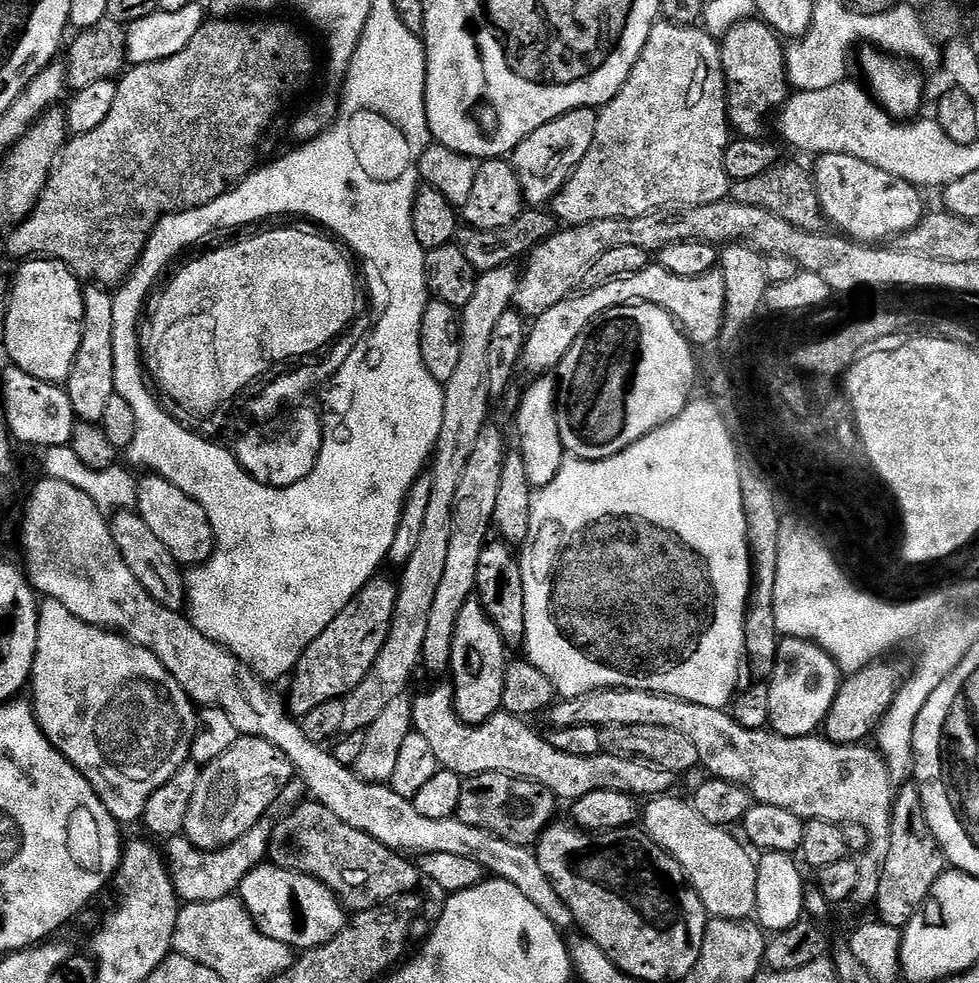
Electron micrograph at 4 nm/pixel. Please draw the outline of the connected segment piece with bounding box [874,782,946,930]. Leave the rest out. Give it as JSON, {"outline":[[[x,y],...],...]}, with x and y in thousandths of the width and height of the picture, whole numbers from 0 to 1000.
{"outline":[[[935,797],[918,799],[911,815],[909,869],[905,872],[905,881],[901,881],[901,897],[897,897],[894,931],[905,942],[923,945],[942,918],[946,918],[954,897],[958,897],[964,886],[964,866],[960,864],[958,852],[954,852],[954,844],[950,844],[950,836],[942,820],[942,808]]]}

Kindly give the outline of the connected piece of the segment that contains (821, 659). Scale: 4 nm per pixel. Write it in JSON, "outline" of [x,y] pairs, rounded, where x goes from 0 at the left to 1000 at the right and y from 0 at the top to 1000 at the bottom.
{"outline":[[[800,648],[793,662],[792,680],[784,692],[788,744],[801,750],[830,748],[841,738],[859,691],[860,686],[849,664],[840,662],[825,651]]]}

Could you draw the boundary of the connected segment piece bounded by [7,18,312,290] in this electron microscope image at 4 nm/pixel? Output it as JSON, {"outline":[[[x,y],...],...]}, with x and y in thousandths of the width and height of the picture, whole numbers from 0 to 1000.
{"outline":[[[217,18],[204,27],[202,35],[194,39],[194,47],[178,59],[165,59],[165,63],[149,63],[132,68],[122,78],[116,96],[116,108],[104,128],[92,132],[92,136],[74,138],[57,165],[53,176],[35,210],[35,214],[21,228],[7,237],[8,256],[23,267],[30,262],[48,262],[68,269],[74,278],[86,287],[117,295],[131,284],[131,280],[139,274],[139,268],[147,256],[153,238],[159,233],[159,227],[166,220],[179,216],[198,214],[202,210],[210,210],[210,205],[219,205],[219,201],[227,201],[227,197],[237,194],[246,187],[263,170],[261,158],[266,155],[266,145],[274,134],[274,129],[282,122],[282,117],[290,110],[290,105],[314,83],[319,77],[319,49],[315,41],[298,24],[282,18]]]}

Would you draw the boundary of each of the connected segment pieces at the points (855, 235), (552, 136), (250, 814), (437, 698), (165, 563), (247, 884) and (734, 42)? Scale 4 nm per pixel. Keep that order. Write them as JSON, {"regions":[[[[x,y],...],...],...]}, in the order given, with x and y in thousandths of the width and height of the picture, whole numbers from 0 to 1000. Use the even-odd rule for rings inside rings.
{"regions":[[[[841,157],[837,160],[838,163],[831,170],[831,182],[834,184],[834,192],[836,193],[836,201],[838,202],[838,213],[842,215],[842,223],[847,229],[851,228],[851,233],[861,234],[869,243],[875,246],[907,246],[910,240],[915,242],[922,241],[924,236],[928,236],[934,230],[938,230],[938,226],[946,218],[946,211],[944,212],[944,203],[941,192],[937,191],[935,187],[925,185],[921,181],[913,181],[913,177],[905,177],[905,173],[897,173],[897,169],[889,169],[889,165],[880,165],[880,161],[868,161],[868,157]]],[[[607,110],[582,112],[562,124],[558,128],[550,128],[545,136],[541,136],[521,157],[521,166],[529,177],[529,189],[535,198],[536,209],[559,209],[574,193],[574,189],[584,179],[584,174],[599,161],[603,149],[607,144],[607,132],[611,114]]],[[[245,749],[235,763],[205,780],[198,810],[190,823],[186,849],[207,867],[229,863],[271,833],[274,821],[285,815],[286,805],[299,789],[298,777],[288,763],[268,751]]],[[[458,698],[441,700],[438,704],[431,705],[426,712],[420,713],[420,717],[422,742],[435,753],[439,763],[443,763],[446,778],[453,784],[463,785],[472,791],[502,785],[532,789],[558,800],[558,804],[565,806],[569,815],[572,816],[576,814],[583,816],[596,812],[598,808],[603,808],[606,804],[631,804],[651,812],[677,810],[687,805],[687,786],[675,783],[671,777],[665,777],[662,773],[652,773],[649,769],[628,769],[616,763],[603,771],[594,771],[591,767],[574,767],[574,763],[566,763],[566,759],[562,759],[562,755],[555,748],[551,749],[550,746],[543,745],[542,739],[539,738],[542,736],[538,731],[522,728],[520,724],[514,722],[507,724],[491,737],[472,734],[468,730],[466,719],[462,717],[462,701]]],[[[138,519],[117,522],[112,532],[116,555],[121,555],[121,564],[125,564],[125,572],[133,576],[133,581],[137,584],[137,588],[141,588],[145,600],[149,600],[149,604],[153,604],[153,608],[157,608],[161,616],[184,623],[190,614],[188,609],[189,583],[186,581],[186,575],[178,568],[178,564],[174,564],[170,555],[165,555],[164,549],[153,540],[153,535],[149,535],[147,528]]],[[[276,877],[265,879],[247,893],[243,910],[272,954],[292,958],[300,966],[324,964],[337,958],[353,939],[351,921],[332,899],[307,887],[288,885]]],[[[760,20],[737,38],[735,58],[740,91],[744,101],[744,125],[756,138],[775,139],[784,114],[792,115],[805,103],[805,68],[801,66],[802,46],[779,20]],[[798,45],[798,46],[797,46]]]]}

